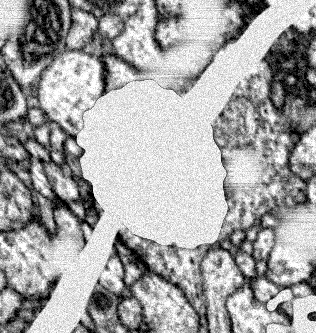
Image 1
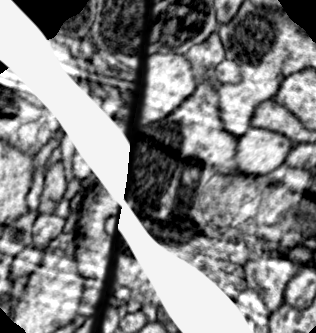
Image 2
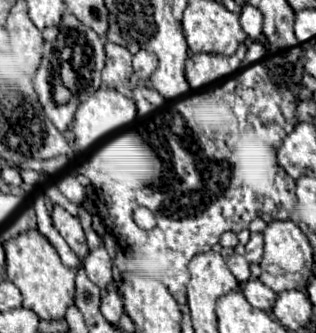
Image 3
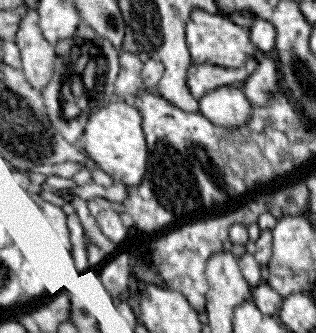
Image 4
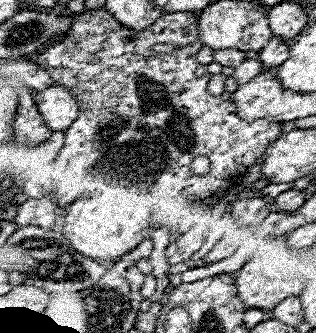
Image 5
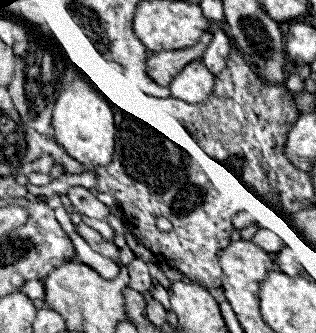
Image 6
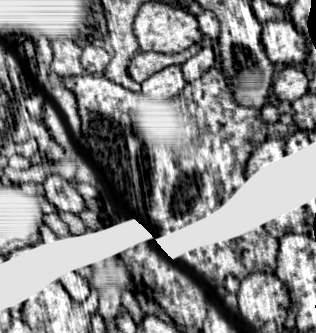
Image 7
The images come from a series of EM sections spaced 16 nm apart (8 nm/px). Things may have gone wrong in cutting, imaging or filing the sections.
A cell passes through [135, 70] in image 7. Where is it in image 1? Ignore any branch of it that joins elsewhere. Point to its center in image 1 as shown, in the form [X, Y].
[172, 32]

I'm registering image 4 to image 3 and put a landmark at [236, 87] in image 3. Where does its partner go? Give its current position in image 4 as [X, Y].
[266, 129]

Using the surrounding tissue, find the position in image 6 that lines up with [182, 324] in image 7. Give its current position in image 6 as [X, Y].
[203, 283]

